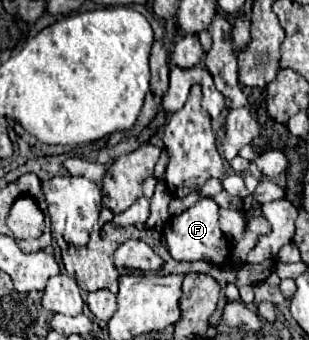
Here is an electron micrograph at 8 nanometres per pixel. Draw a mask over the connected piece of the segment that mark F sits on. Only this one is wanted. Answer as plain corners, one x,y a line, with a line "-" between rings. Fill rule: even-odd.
200,199
180,217
178,215
170,217
168,223
164,225
164,237
170,255
178,261
208,261
220,267
230,259
230,245
218,227
218,205
214,199

